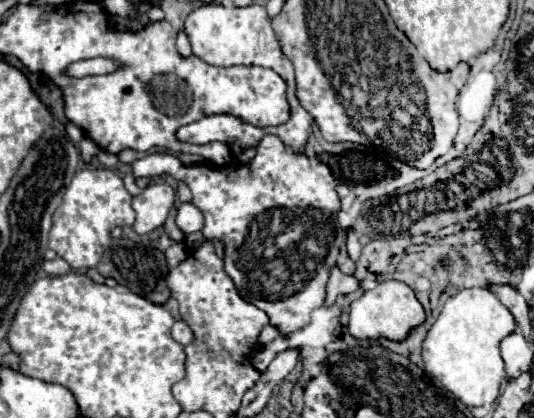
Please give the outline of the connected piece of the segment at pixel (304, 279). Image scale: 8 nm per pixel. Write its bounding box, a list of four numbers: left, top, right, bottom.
[132,135,358,336]

